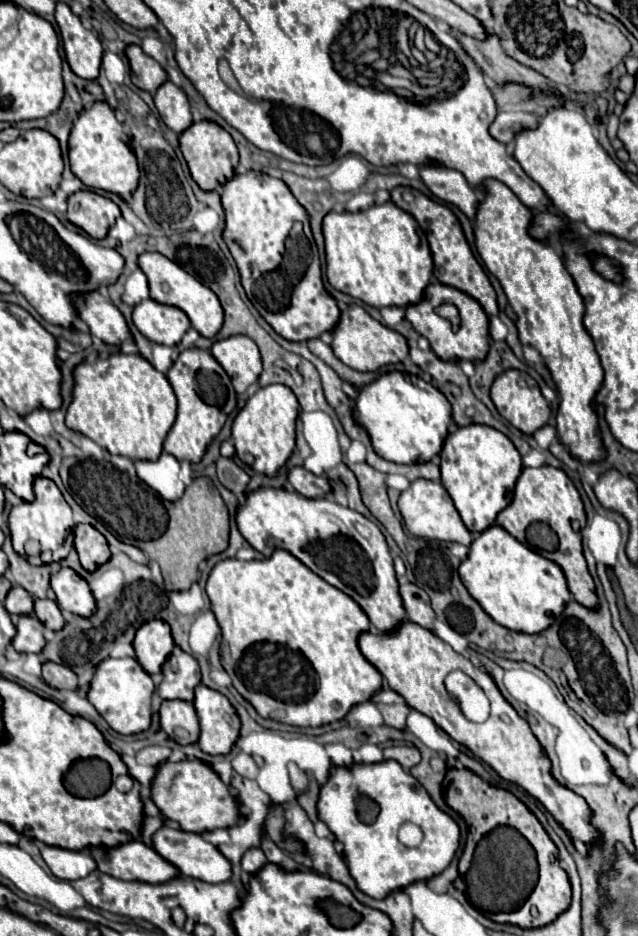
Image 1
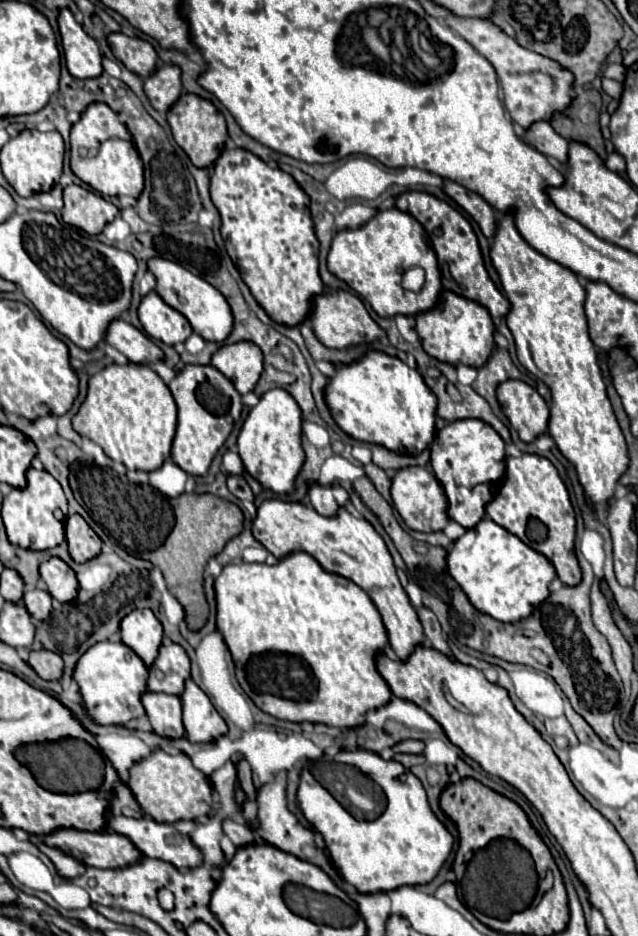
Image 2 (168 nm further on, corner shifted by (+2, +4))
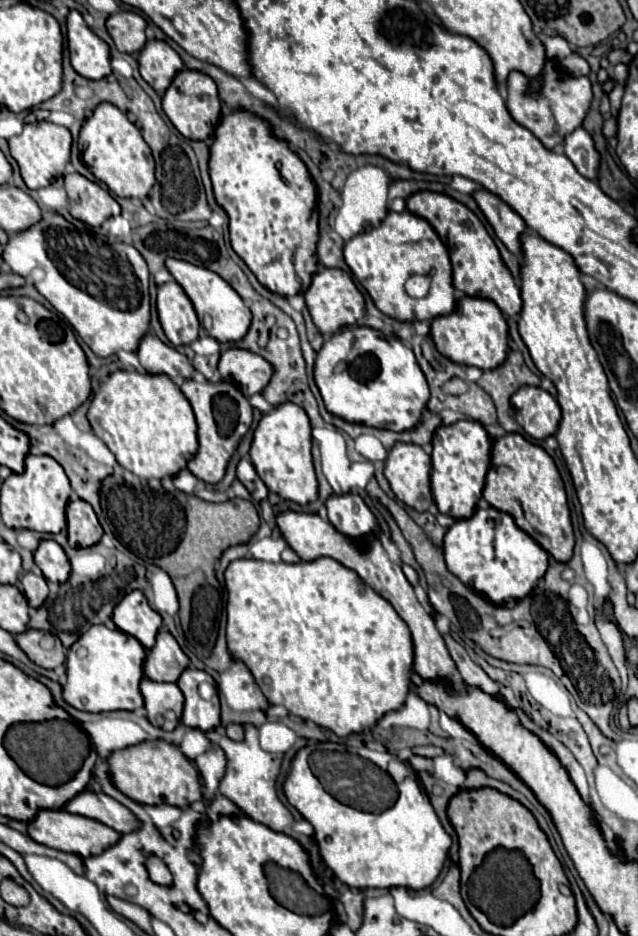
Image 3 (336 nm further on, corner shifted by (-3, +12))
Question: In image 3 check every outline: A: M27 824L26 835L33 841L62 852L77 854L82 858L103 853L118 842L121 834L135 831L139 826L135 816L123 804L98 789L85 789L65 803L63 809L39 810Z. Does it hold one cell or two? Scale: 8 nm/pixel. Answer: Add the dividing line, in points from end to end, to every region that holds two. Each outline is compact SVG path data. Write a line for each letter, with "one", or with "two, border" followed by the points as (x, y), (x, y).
A: two, border (62, 809), (96, 819), (112, 827), (120, 834)

